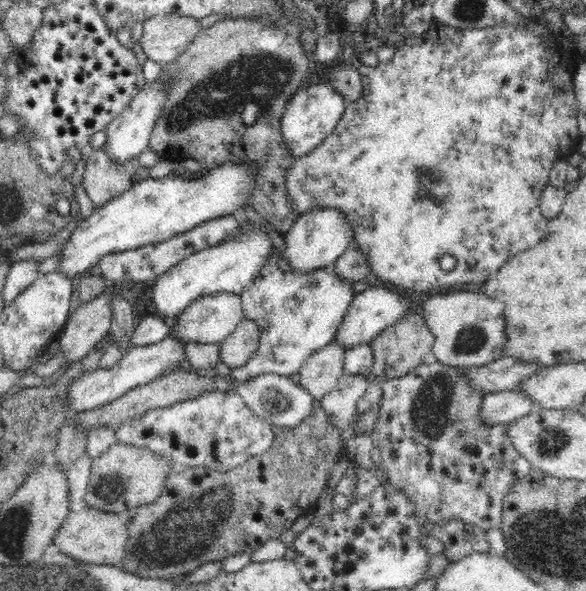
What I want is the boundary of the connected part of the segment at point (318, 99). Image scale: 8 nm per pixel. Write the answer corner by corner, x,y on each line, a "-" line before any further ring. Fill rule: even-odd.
328,83
311,85
306,89
297,90
297,93
287,102
284,114
280,119
282,140
292,156
303,157
309,151
313,151
315,147
319,147
321,141
333,133
345,108
346,102
343,96
333,90
333,86

